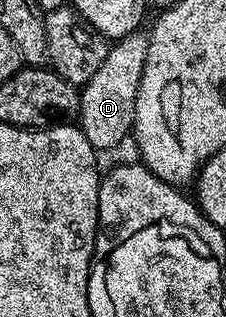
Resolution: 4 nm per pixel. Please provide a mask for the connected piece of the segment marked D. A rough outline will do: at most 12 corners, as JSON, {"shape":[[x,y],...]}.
{"shape":[[147,32],[119,38],[80,89],[93,149],[132,133]]}

